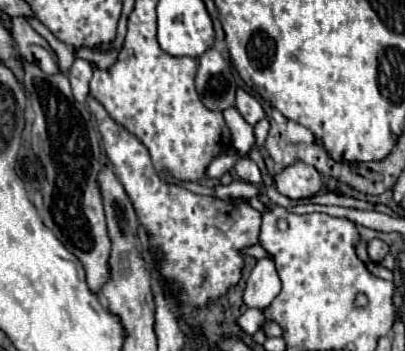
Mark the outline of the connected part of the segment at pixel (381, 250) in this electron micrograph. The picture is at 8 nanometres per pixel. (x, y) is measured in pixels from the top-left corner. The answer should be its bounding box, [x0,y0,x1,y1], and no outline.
[367,239,389,263]

